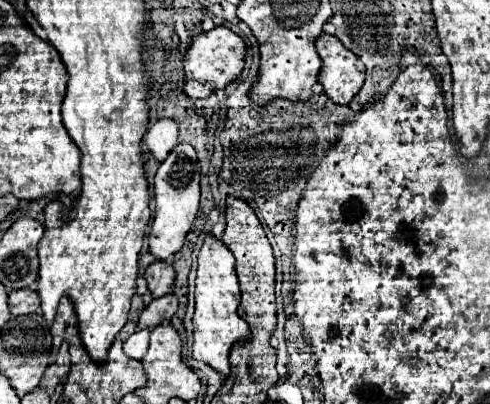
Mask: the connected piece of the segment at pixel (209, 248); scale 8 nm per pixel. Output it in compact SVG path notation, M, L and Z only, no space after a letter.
M211 233L205 235L199 251L197 283L195 283L195 313L193 313L193 357L211 365L221 375L229 375L229 349L235 341L249 337L249 325L237 315L239 283L235 275L233 253Z

